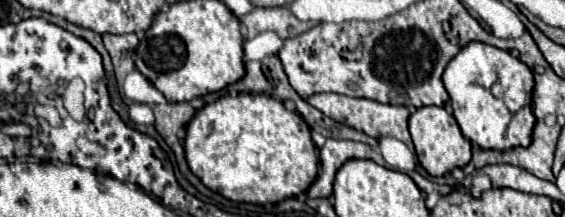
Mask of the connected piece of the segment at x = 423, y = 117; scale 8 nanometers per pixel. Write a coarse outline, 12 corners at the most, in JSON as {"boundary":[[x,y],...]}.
{"boundary":[[443,107],[409,117],[415,153],[431,177],[471,159],[471,141]]}

